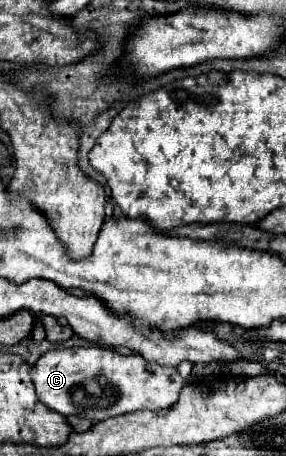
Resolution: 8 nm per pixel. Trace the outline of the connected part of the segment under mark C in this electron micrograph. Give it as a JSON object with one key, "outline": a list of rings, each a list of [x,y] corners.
{"outline":[[[109,347],[51,349],[39,357],[29,375],[41,403],[63,417],[77,415],[95,423],[141,409],[169,409],[185,385],[175,367],[163,367],[139,355],[119,355]]]}

